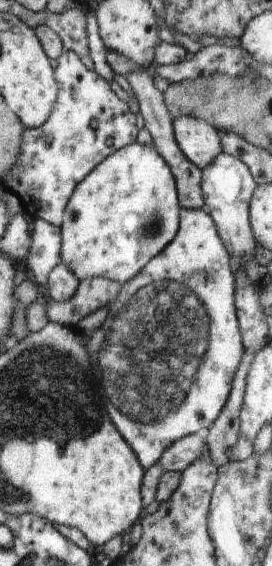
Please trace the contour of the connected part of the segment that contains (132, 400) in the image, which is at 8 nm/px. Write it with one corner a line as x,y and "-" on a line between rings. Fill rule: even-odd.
136,66
133,70
130,70
126,75
130,87
138,99
139,112
144,118
146,129
150,132
153,139
153,146
159,153
160,157
164,158
164,161
171,169
172,175
175,179
177,196
179,199
179,228
174,236
174,239
158,254
155,255
146,265
139,271
132,279
129,279
121,286
121,293
118,294
117,301
109,306
109,317
104,323
103,327
94,329
89,335
84,336
84,343
88,350
88,357
90,358
90,364
94,371
94,377
97,380
98,391
101,392
102,403
106,403
106,411
109,413
110,419
114,424
114,427
120,432
120,435
126,440
126,443
130,445
132,451
136,454
140,465
146,471
149,467
152,467
162,457
163,451
172,445
176,440
182,439
187,435
196,433
201,429
210,427
211,423
218,417
220,411
224,407
226,400
228,399
231,390
231,381
234,371
237,369
237,365
241,360
241,355
245,348
243,347
242,336
240,333
240,326
237,320
237,309
235,306
235,273
233,267
233,260
230,259
229,253
226,251
222,240
219,238
218,230
216,229
213,219
208,215
208,212
204,209
205,201
202,193
202,170
196,167
187,157
182,153
180,147
178,147
175,135
172,119
168,113
163,94
154,86
153,78
154,74
144,69
142,66

